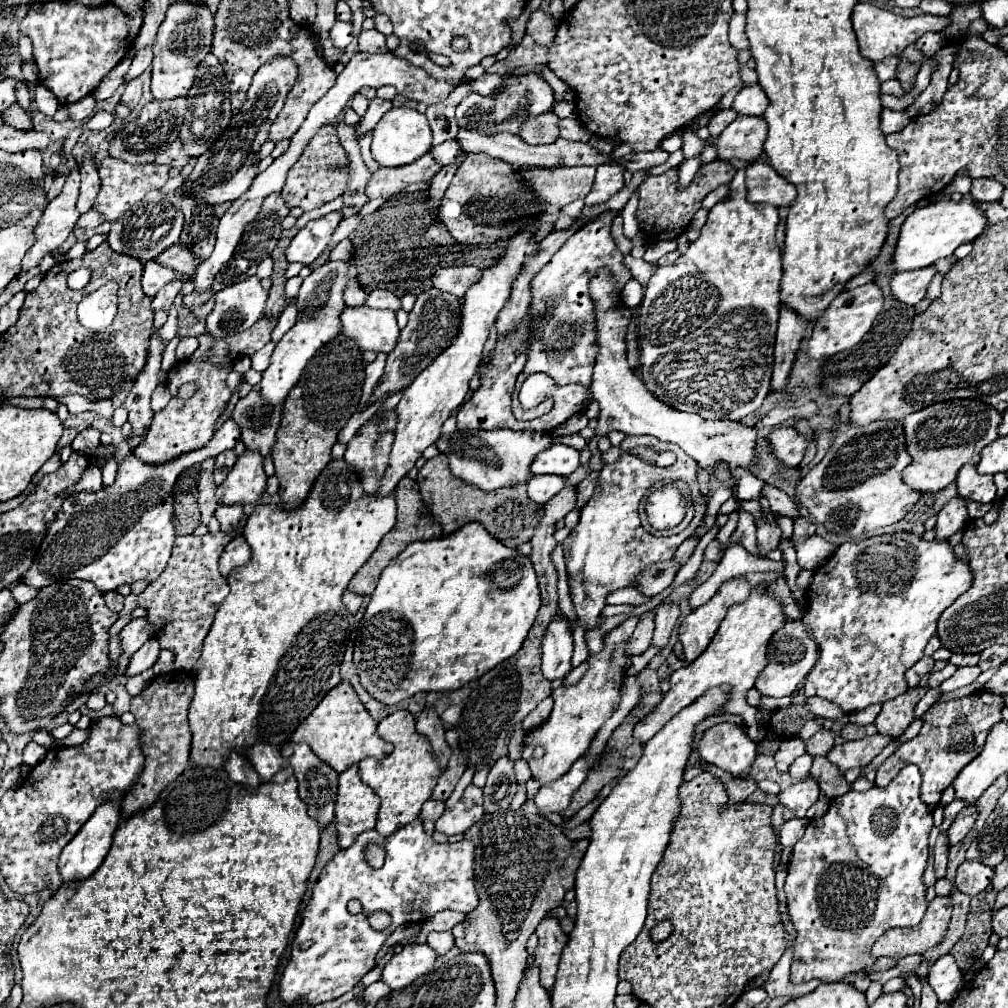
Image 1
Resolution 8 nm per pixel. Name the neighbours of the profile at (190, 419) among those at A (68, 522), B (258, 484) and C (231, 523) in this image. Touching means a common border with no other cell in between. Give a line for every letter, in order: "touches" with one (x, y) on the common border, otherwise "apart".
A: touches (174, 457)
B: apart
C: apart

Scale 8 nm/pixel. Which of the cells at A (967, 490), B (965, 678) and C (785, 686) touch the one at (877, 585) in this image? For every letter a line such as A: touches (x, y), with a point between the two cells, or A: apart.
A: apart
B: apart
C: touches (816, 644)

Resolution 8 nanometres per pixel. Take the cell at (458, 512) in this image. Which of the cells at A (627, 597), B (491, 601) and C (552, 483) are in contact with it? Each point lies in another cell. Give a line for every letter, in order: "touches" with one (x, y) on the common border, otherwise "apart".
A: apart
B: touches (486, 530)
C: touches (529, 496)

